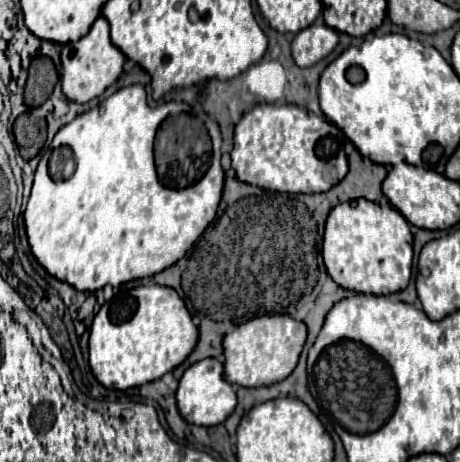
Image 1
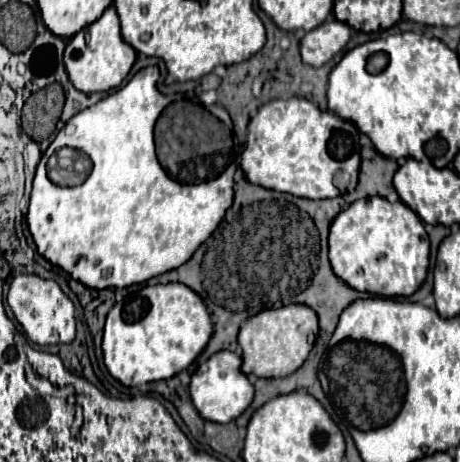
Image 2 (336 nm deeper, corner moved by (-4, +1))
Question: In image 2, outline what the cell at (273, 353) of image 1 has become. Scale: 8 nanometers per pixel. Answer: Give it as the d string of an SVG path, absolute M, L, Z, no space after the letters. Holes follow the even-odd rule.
M287 305L279 309L267 309L255 315L241 327L239 331L239 347L243 365L241 371L245 375L257 377L287 377L295 373L303 361L307 359L315 337L317 337L317 313L307 305Z

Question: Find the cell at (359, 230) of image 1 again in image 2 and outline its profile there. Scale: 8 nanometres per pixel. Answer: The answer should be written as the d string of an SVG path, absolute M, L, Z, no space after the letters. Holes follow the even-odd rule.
M367 197L353 201L331 223L329 259L335 275L357 291L381 297L407 297L425 281L429 269L429 237L417 213L401 201L389 203L383 197Z

